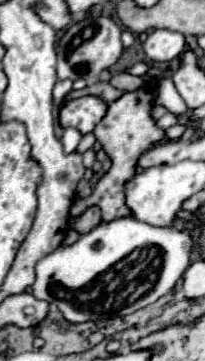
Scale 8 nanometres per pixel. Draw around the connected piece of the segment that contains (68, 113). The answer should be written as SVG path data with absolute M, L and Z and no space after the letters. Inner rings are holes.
M89 95L81 99L69 99L59 113L59 121L61 127L75 127L85 135L95 129L95 125L101 121L105 111L107 105L99 97Z

